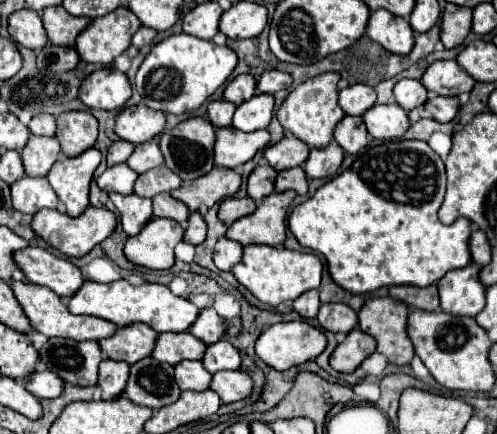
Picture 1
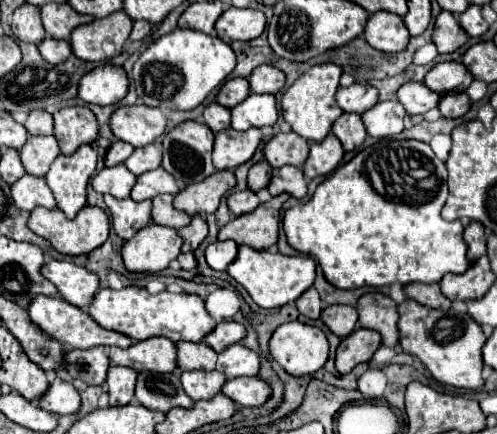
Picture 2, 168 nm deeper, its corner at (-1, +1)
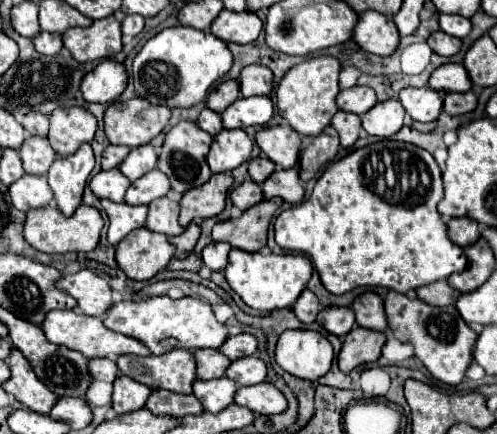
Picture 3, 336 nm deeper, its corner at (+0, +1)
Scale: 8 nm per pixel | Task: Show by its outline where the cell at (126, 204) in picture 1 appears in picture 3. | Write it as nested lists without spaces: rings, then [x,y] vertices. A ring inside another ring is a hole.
[[[101,200],[101,206],[109,218],[109,230],[107,230],[107,242],[119,244],[125,234],[129,234],[135,228],[145,226],[147,218],[147,206],[129,206],[125,202],[115,204],[111,200]]]

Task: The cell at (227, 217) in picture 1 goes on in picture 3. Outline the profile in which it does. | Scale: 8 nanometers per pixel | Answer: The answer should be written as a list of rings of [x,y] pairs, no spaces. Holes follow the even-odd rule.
[[[247,178],[241,186],[237,186],[231,192],[231,200],[239,210],[247,210],[263,200],[263,192],[261,192],[259,184],[255,184],[251,178]]]

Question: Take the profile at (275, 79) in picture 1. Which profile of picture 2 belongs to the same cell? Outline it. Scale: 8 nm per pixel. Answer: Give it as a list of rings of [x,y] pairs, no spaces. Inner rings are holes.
[[[272,64],[258,66],[250,78],[250,88],[256,94],[276,94],[280,88],[284,88],[284,84],[286,84],[284,72]]]

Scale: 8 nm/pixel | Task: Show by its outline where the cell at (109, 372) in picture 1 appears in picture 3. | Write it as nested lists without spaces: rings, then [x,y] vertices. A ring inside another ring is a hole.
[[[119,376],[115,380],[115,392],[113,392],[113,410],[117,414],[127,414],[141,410],[151,394],[151,390],[127,376]]]

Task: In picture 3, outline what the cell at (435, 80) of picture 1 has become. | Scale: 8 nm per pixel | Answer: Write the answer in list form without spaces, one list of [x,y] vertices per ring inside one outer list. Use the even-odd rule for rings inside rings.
[[[443,64],[429,78],[429,88],[437,92],[467,92],[471,86],[471,78],[463,64]]]

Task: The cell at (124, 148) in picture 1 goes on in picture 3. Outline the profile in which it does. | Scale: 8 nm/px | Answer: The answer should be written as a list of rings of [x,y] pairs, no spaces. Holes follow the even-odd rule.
[[[113,144],[107,146],[105,152],[103,152],[103,162],[101,162],[103,170],[117,168],[125,160],[127,154],[129,154],[129,148],[127,146],[113,146]]]

